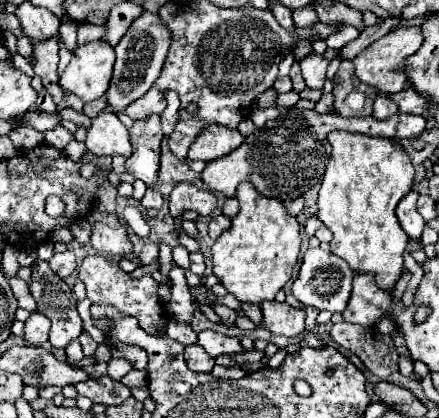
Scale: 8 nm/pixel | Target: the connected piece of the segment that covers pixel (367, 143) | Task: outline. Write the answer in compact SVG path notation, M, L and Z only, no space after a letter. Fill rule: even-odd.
M332 131L328 139L332 145L332 153L318 191L318 217L334 235L330 241L330 251L334 255L340 255L352 271L374 275L376 285L382 291L392 291L402 277L404 249L408 243L408 235L404 233L396 217L396 205L412 189L414 167L408 155L388 139L366 137L362 133L348 131Z

